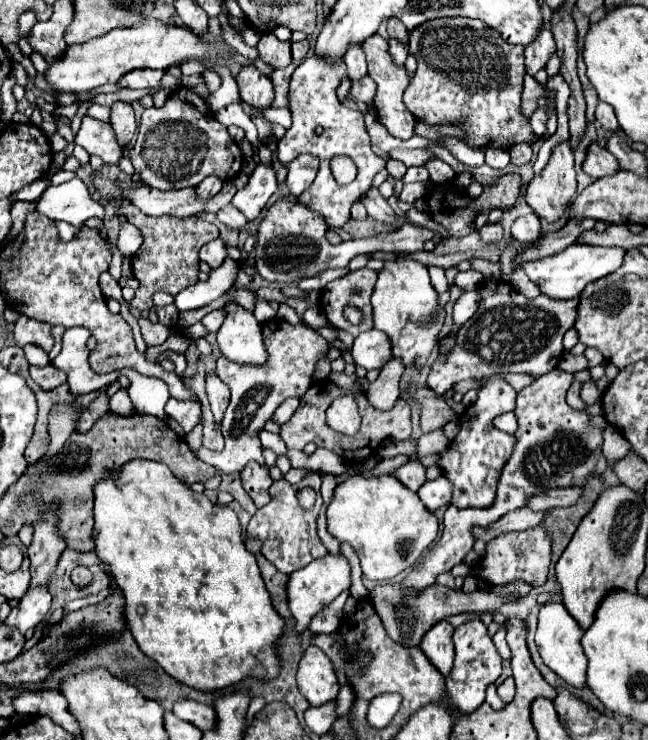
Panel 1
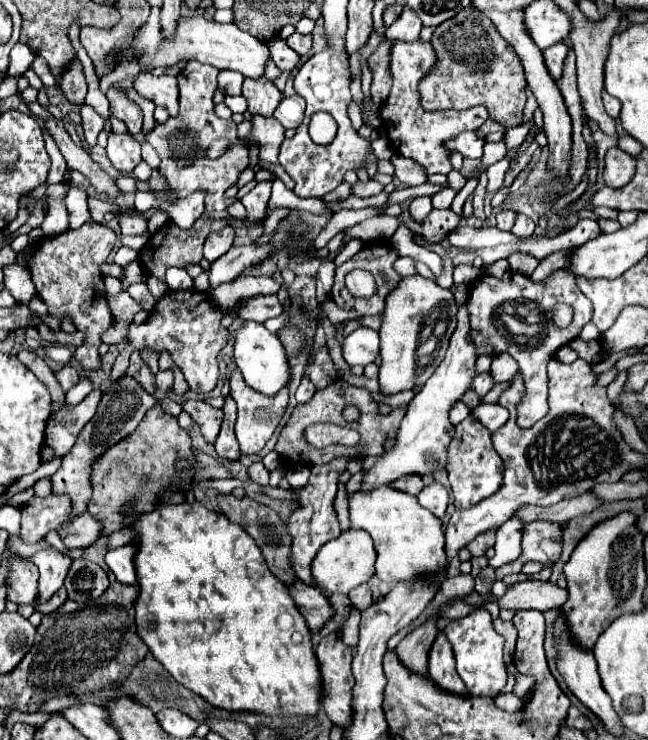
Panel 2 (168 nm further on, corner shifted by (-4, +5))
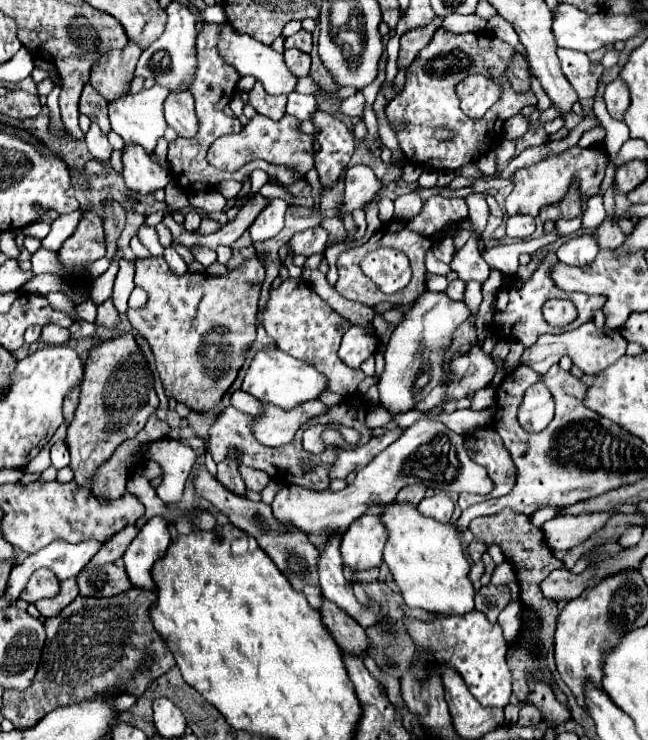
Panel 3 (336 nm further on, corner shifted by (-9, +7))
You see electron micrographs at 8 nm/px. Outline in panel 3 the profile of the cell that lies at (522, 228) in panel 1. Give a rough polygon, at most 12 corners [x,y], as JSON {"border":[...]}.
{"border":[[532,215],[506,219],[506,235],[524,239],[536,229]]}

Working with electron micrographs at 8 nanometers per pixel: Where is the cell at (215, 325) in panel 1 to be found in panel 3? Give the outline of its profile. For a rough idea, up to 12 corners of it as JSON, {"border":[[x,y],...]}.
{"border":[[302,279],[272,289],[257,320],[280,351],[320,369],[328,391],[366,375],[338,357],[352,325]]}

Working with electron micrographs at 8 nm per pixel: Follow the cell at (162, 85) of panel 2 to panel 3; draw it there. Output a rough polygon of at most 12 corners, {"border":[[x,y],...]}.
{"border":[[192,93],[168,95],[166,123],[178,137],[198,135]]}

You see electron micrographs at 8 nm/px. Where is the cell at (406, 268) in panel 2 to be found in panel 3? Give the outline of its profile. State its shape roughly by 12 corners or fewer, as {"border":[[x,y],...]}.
{"border":[[426,275],[428,291],[446,291],[446,277]]}

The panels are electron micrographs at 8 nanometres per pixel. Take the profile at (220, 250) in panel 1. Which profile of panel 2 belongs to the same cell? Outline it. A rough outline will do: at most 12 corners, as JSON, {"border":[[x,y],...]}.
{"border":[[233,229],[207,237],[203,255],[215,261],[233,245]]}

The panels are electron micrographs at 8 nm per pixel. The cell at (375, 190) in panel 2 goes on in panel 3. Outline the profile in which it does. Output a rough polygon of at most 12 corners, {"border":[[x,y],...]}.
{"border":[[368,165],[344,171],[344,211],[370,203],[382,189]]}

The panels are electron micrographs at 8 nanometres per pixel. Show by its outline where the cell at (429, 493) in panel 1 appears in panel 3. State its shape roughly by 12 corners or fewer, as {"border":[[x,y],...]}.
{"border":[[446,493],[426,497],[418,511],[438,523],[450,523],[454,503]]}

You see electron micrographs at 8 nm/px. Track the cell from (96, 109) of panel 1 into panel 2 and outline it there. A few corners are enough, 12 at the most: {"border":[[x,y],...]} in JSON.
{"border":[[83,105],[81,119],[87,145],[95,145],[105,119],[91,105]]}

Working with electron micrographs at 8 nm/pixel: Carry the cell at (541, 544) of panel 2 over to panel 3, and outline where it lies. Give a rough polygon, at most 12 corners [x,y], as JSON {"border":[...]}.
{"border":[[502,563],[494,569],[492,583],[508,585],[516,579],[512,565]]}

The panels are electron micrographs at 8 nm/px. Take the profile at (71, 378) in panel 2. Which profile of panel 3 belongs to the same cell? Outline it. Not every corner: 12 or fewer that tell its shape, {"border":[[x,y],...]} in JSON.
{"border":[[74,391],[64,401],[64,421],[70,425],[74,411],[78,407],[78,391]]}

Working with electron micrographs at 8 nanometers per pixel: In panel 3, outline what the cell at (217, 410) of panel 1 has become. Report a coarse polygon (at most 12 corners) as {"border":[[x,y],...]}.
{"border":[[236,461],[218,465],[218,479],[228,491],[246,497]]}

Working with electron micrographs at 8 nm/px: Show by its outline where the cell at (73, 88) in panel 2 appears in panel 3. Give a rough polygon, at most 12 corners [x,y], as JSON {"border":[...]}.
{"border":[[92,89],[82,91],[80,113],[98,123],[104,133],[108,125],[108,101]]}

